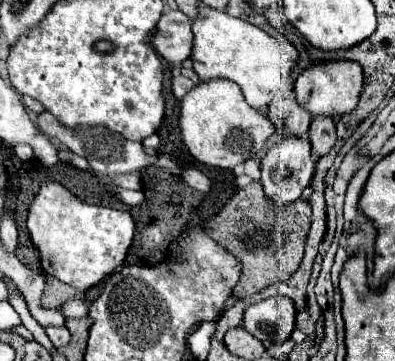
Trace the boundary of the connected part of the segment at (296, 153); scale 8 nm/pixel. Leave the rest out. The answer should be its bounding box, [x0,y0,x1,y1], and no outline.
[261,136,315,206]

